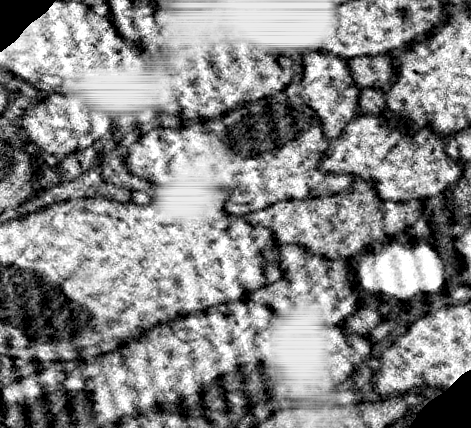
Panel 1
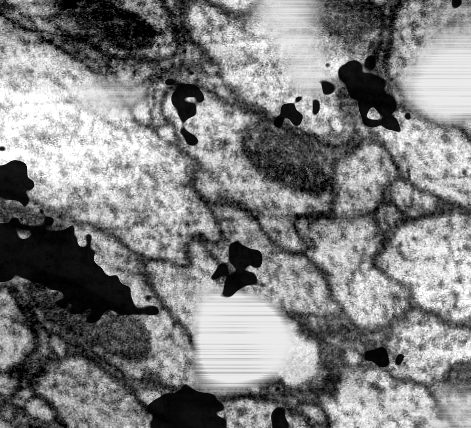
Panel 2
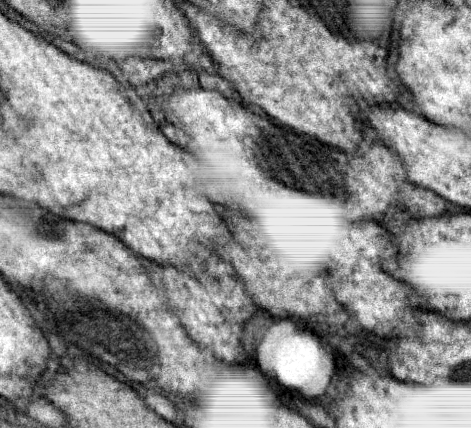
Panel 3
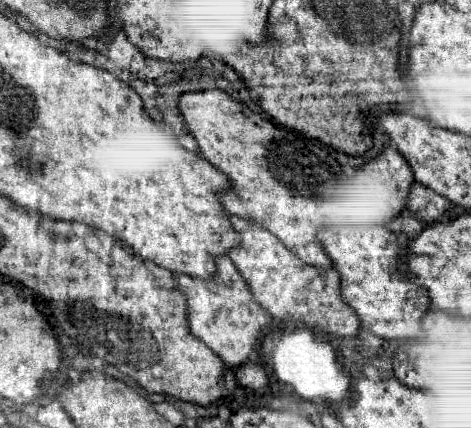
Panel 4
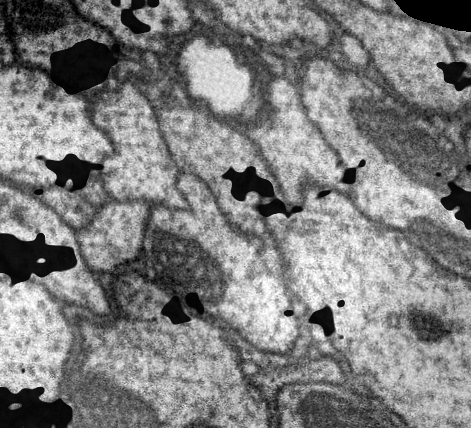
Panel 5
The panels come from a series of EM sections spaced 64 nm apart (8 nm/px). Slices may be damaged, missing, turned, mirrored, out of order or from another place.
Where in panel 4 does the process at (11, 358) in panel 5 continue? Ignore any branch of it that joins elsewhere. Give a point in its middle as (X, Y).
(458, 61)

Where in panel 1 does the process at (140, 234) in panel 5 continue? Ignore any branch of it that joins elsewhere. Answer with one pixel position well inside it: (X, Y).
(327, 87)

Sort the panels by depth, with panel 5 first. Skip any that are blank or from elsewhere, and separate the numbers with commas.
5, 2, 3, 4, 1

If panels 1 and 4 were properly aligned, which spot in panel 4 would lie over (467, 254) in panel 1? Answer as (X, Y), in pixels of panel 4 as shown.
(373, 405)

